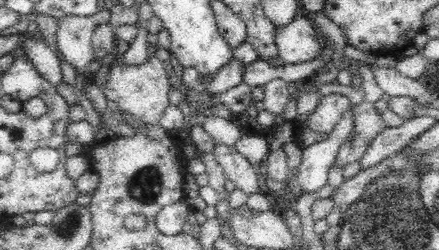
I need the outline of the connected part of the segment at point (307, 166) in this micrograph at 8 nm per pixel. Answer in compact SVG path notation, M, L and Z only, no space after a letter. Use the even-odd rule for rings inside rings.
M354 107L337 123L334 130L303 149L296 179L298 194L314 193L327 185L328 169L337 157L339 147L352 135L354 129Z

